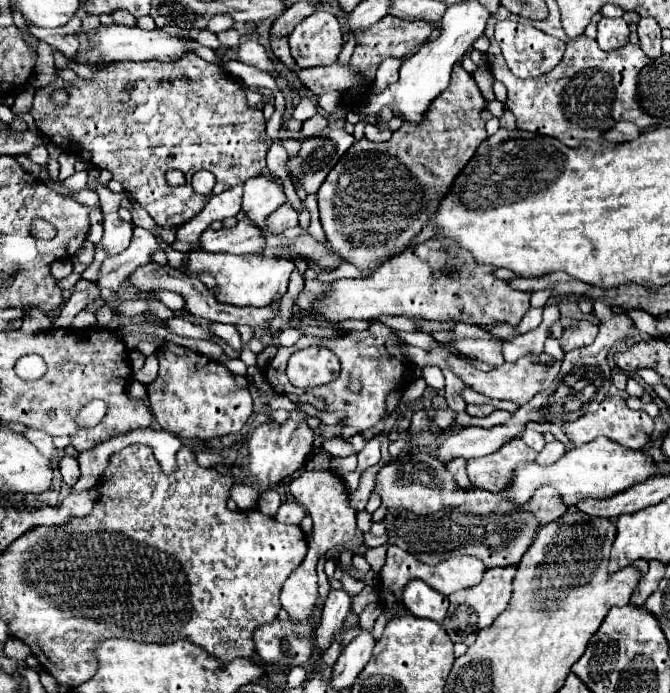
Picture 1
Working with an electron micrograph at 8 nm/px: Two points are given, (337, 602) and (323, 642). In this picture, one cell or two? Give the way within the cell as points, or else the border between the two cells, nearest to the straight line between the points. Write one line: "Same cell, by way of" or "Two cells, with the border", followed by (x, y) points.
Same cell, by way of (330, 622)

